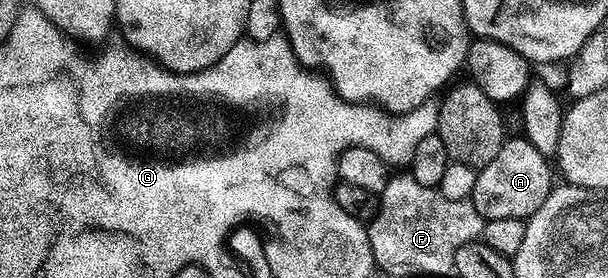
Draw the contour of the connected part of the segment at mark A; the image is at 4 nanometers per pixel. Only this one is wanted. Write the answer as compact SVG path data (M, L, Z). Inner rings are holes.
M517 135L513 141L512 138L505 140L502 151L498 151L498 155L494 155L494 159L477 172L471 203L485 221L530 218L538 207L542 207L554 188L551 168L549 158L544 157L523 136Z

